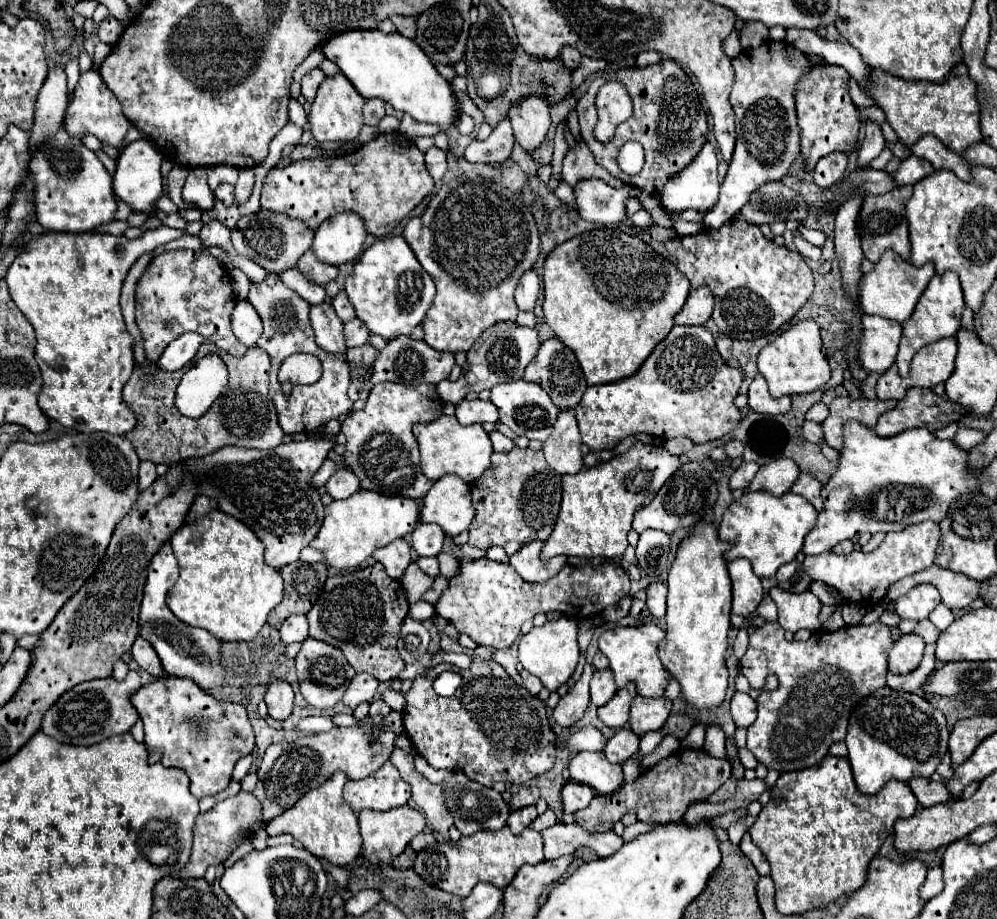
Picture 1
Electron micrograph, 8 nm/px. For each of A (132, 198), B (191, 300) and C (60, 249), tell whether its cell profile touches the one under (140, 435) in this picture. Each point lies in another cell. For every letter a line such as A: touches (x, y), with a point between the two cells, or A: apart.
A: apart
B: touches (226, 351)
C: touches (126, 403)

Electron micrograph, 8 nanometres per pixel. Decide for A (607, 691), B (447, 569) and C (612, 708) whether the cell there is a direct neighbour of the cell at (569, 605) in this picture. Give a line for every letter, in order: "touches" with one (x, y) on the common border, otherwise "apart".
A: apart
B: touches (458, 571)
C: apart

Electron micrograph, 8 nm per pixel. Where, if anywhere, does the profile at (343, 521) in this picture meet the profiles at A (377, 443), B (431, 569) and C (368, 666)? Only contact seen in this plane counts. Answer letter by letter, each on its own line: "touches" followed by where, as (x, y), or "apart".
A: touches (388, 495)
B: apart
C: touches (351, 570)

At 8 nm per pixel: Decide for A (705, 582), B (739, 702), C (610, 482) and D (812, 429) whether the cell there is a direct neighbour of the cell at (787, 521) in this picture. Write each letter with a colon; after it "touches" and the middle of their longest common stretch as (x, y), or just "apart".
A: touches (723, 541)
B: apart
C: apart
D: apart

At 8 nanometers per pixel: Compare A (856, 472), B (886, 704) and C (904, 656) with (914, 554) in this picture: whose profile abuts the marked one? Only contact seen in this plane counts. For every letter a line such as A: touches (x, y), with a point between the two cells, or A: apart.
A: touches (910, 525)
B: apart
C: apart

